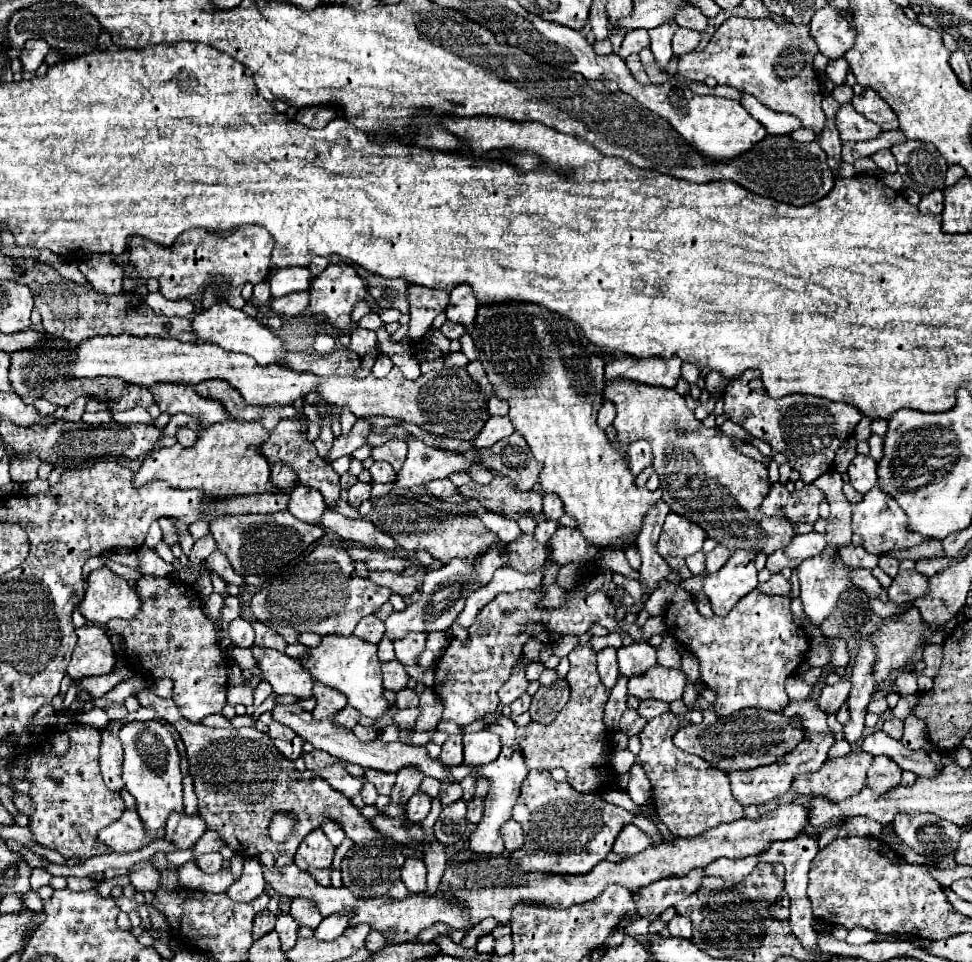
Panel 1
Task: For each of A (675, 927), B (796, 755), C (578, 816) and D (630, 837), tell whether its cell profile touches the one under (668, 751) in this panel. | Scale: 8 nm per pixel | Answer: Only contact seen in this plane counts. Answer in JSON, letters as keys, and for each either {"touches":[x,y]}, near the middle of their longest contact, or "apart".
{"A":"apart","B":{"touches":[732,793]},"C":"apart","D":"apart"}

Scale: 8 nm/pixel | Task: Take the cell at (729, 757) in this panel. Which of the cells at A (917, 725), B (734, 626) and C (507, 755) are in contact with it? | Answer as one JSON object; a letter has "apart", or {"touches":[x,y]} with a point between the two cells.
{"A":"apart","B":{"touches":[747,708]},"C":"apart"}

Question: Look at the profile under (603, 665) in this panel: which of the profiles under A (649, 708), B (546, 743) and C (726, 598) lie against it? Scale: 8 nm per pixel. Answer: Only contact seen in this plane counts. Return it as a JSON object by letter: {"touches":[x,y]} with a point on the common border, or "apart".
{"A":"apart","B":{"touches":[598,674]},"C":"apart"}

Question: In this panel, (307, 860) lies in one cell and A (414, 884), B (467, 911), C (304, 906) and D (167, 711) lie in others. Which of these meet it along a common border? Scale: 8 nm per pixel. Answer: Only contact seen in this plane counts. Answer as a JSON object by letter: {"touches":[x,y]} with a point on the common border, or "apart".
{"A":"apart","B":{"touches":[298,867]},"C":"apart","D":{"touches":[302,841]}}

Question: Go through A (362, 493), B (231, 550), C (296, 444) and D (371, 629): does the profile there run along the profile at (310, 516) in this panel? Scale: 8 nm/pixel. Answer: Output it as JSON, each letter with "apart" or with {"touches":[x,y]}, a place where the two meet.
{"A":"apart","B":{"touches":[299,518]},"C":{"touches":[316,490]},"D":"apart"}

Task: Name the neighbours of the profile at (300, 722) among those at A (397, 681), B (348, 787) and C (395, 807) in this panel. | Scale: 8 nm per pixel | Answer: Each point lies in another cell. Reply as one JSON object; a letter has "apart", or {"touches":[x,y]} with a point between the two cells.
{"A":"apart","B":{"touches":[330,754]},"C":{"touches":[412,767]}}

